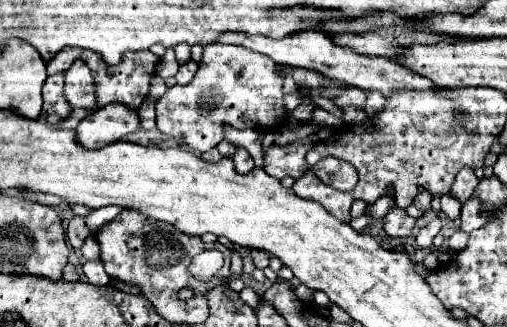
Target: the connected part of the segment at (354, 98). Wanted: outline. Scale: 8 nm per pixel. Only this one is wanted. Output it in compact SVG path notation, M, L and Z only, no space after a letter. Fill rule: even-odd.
M342 86L338 96L334 96L334 104L336 106L356 106L356 108L364 108L366 104L366 90L358 88L358 86Z

